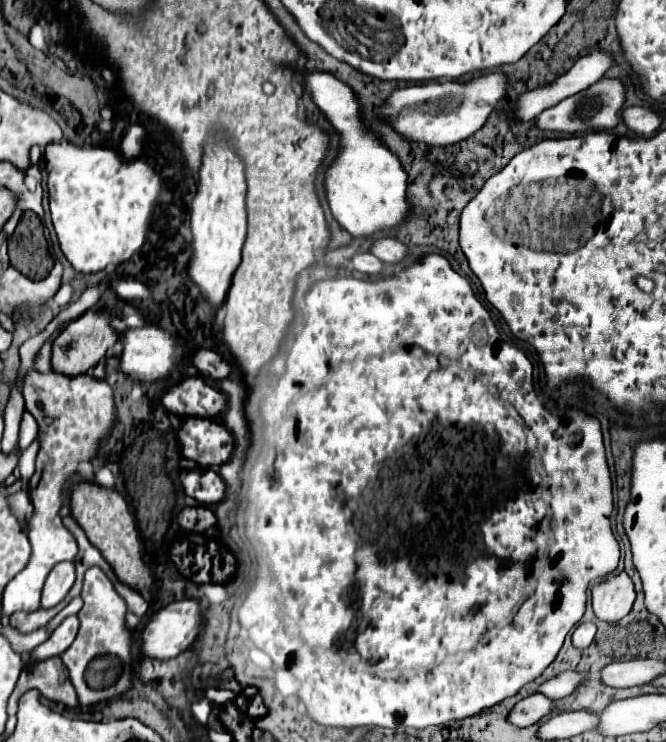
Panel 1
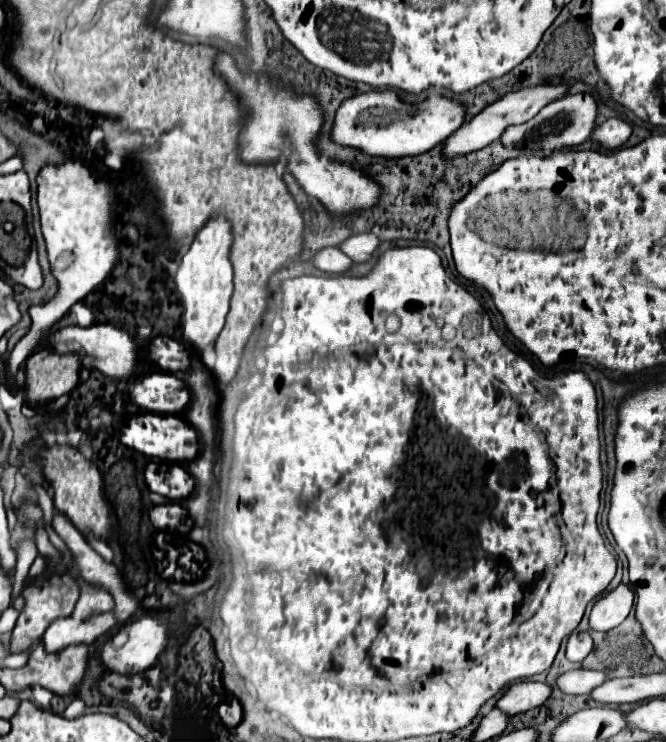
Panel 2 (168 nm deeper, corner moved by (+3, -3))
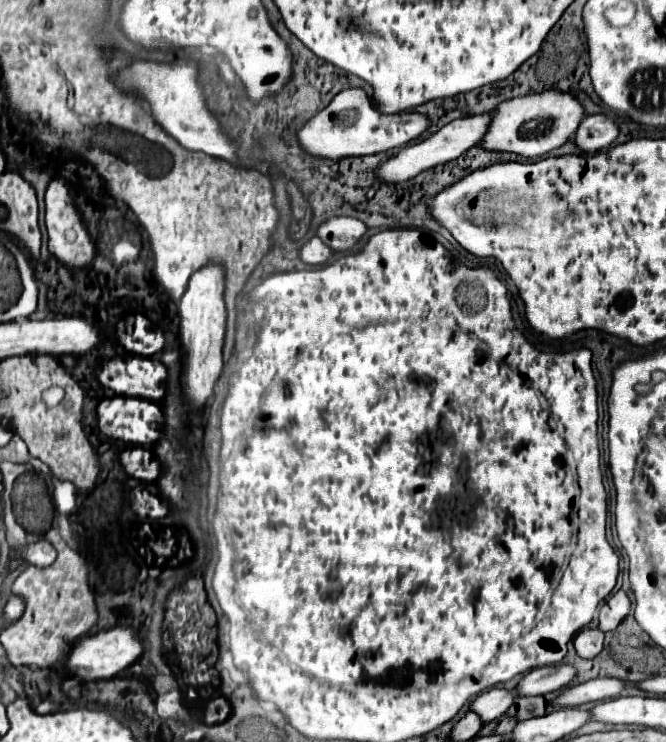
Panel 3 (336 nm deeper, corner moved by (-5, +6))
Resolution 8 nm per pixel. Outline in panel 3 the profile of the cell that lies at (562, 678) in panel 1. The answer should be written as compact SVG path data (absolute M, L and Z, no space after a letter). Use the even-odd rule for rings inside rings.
M516 687L514 689L490 689L478 695L478 699L470 705L470 709L478 713L484 723L490 723L494 719L500 719L514 705L516 697L520 697Z

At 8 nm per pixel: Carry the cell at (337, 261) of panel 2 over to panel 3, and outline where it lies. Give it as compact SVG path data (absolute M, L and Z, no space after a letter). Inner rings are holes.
M318 237L308 239L308 241L302 245L302 249L300 249L300 259L306 261L306 263L310 263L310 265L322 265L322 263L326 263L332 255L334 255L334 251L330 251L330 249L326 247L326 243L322 243L322 239L318 239Z

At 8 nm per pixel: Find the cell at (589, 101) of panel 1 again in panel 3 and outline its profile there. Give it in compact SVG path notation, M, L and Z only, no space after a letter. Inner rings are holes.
M550 89L544 93L516 97L496 107L494 119L482 139L482 147L492 151L510 151L528 159L542 157L548 151L570 141L576 135L584 117L586 117L586 111L578 101L578 97L566 91Z

